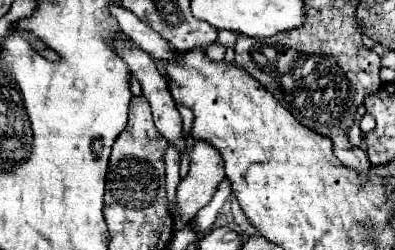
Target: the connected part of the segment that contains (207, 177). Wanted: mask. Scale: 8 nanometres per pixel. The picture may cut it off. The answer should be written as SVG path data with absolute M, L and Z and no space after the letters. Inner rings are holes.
M195 140L189 158L189 174L177 188L177 210L173 212L175 230L181 230L189 216L195 216L203 206L209 204L217 186L225 178L221 154L211 144L201 144L201 140Z

